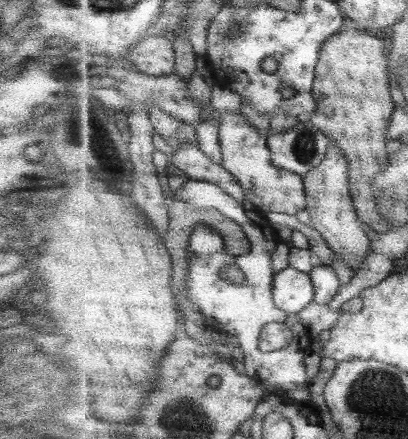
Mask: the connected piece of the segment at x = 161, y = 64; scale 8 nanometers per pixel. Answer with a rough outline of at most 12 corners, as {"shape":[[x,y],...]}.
{"shape":[[143,37],[127,58],[147,75],[176,71],[174,43]]}

